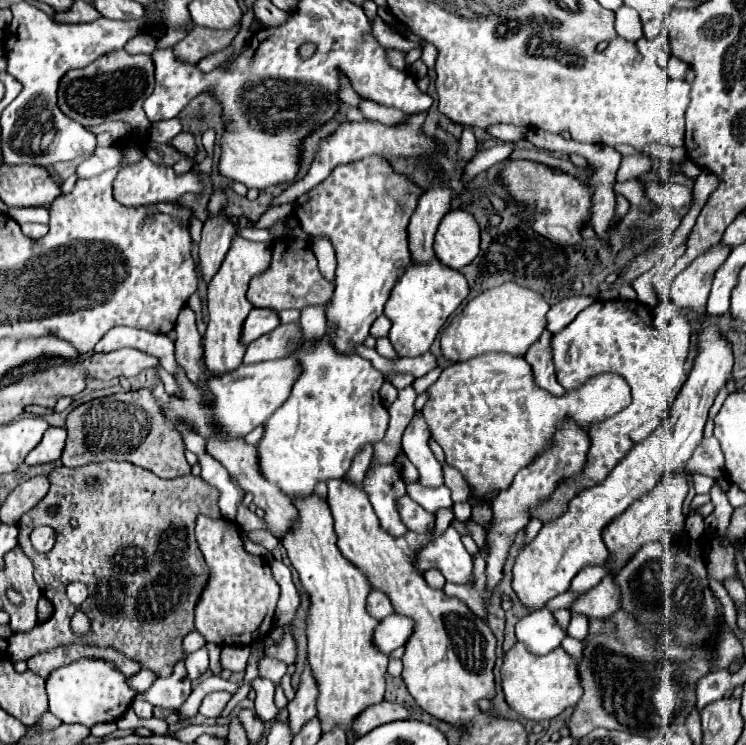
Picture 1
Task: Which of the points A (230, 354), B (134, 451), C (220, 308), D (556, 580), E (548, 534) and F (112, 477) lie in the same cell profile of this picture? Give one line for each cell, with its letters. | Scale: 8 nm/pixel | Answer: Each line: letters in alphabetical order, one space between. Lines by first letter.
A C
B
D E
F

